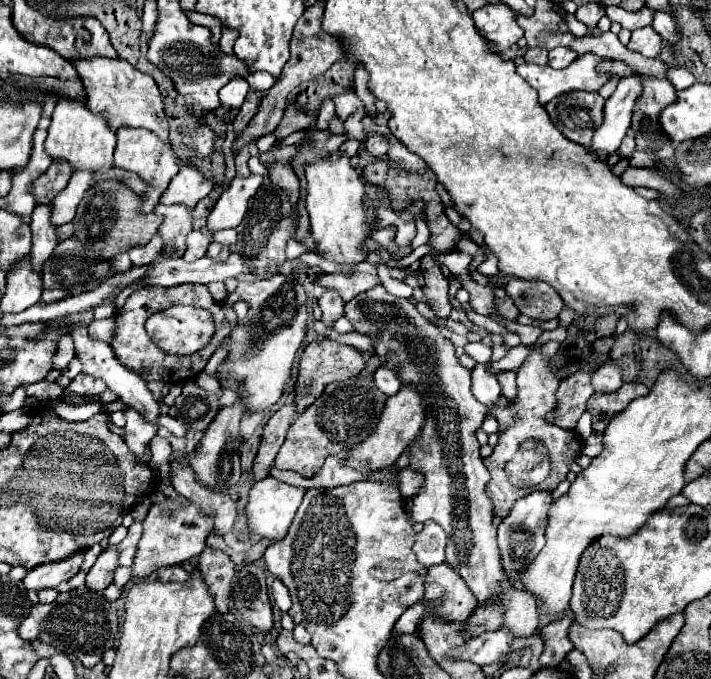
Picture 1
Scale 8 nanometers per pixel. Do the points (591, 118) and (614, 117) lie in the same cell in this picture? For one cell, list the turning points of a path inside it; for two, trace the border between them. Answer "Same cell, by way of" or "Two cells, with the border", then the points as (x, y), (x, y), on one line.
Two cells, with the border (591, 149), (591, 142), (593, 139), (594, 131), (597, 130), (597, 128), (602, 124), (602, 119), (604, 119), (603, 112), (606, 101)

